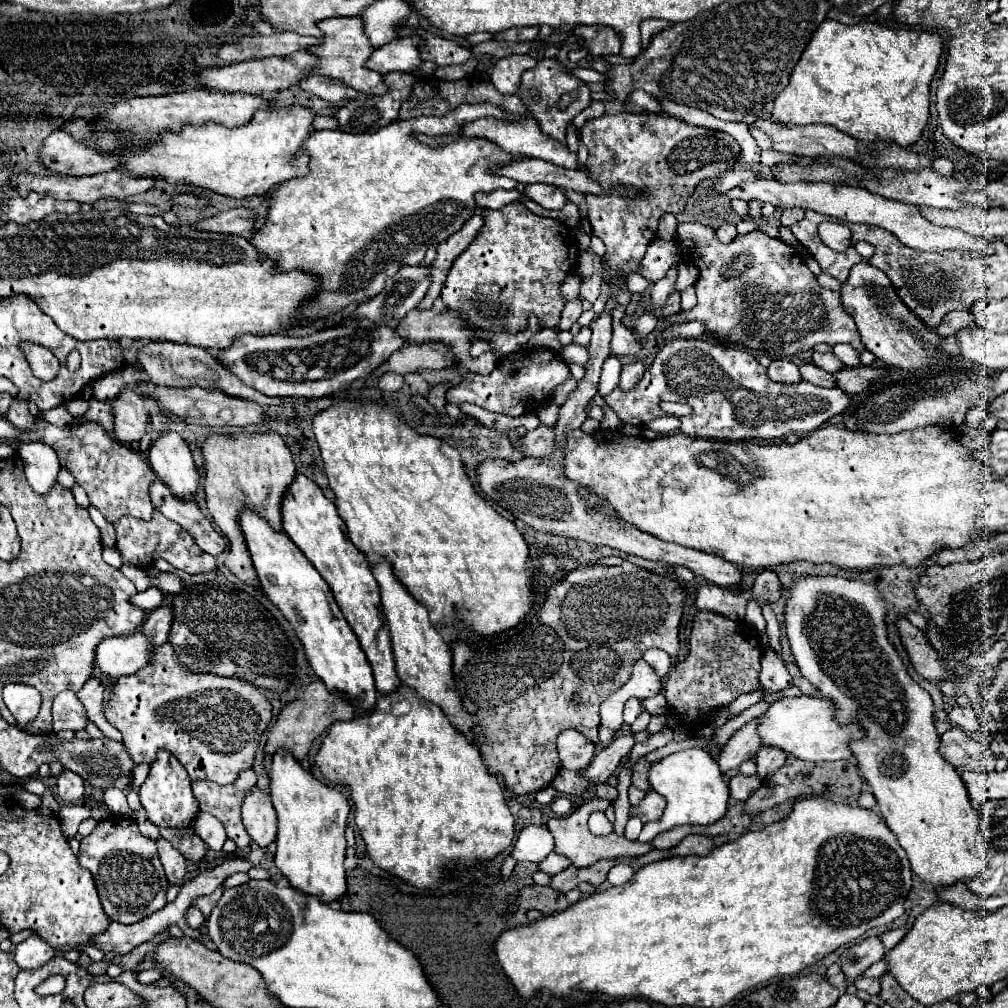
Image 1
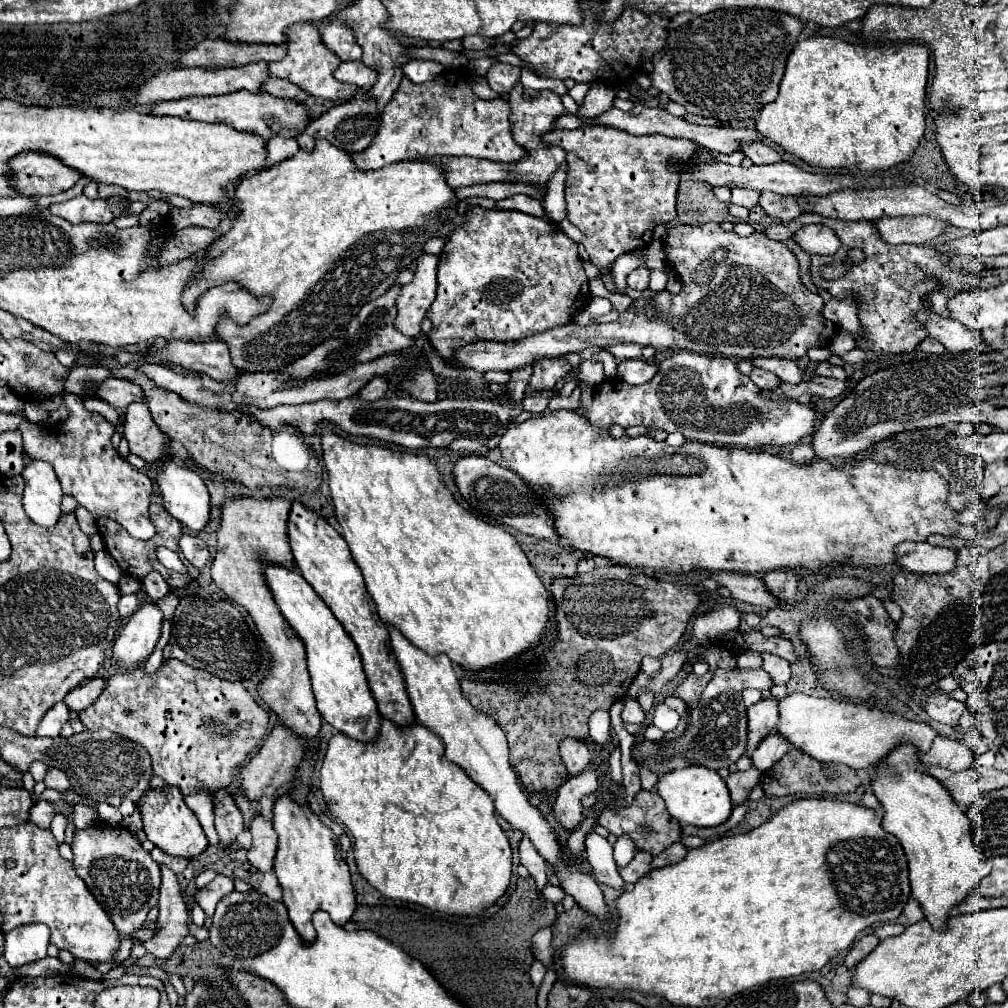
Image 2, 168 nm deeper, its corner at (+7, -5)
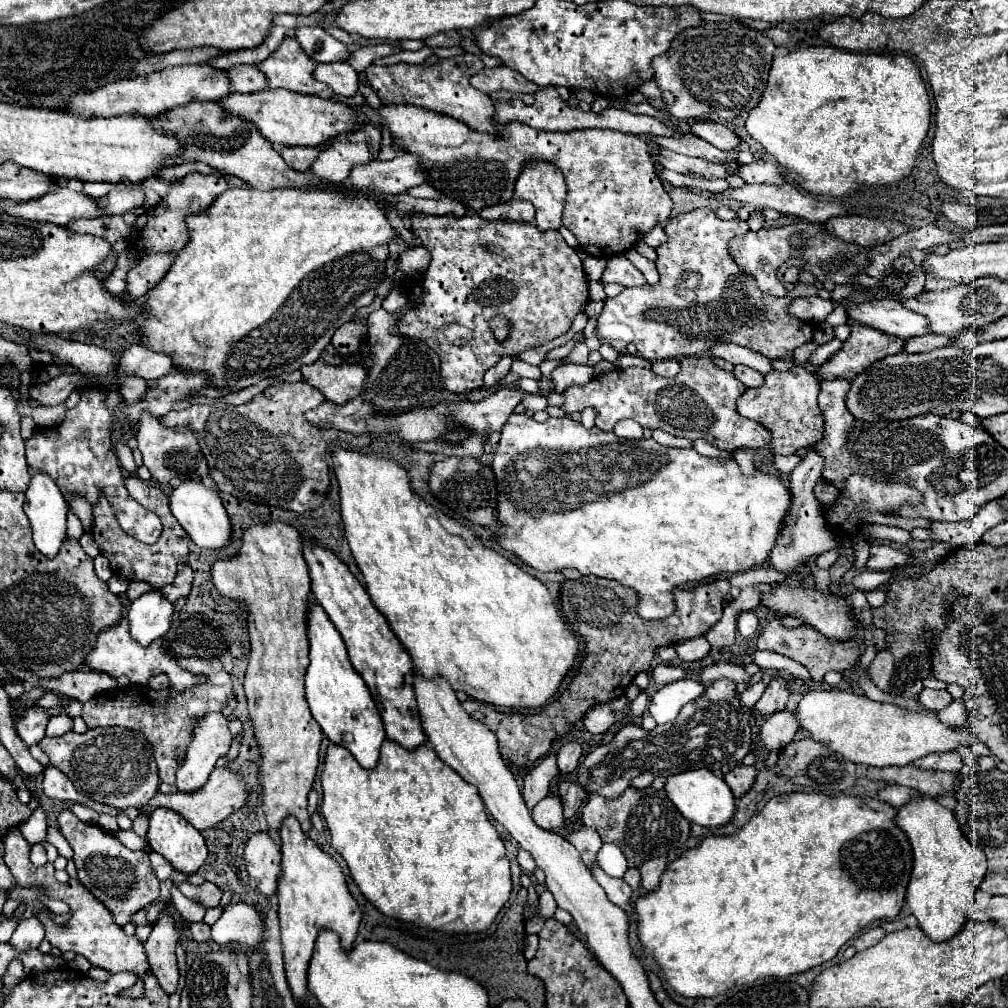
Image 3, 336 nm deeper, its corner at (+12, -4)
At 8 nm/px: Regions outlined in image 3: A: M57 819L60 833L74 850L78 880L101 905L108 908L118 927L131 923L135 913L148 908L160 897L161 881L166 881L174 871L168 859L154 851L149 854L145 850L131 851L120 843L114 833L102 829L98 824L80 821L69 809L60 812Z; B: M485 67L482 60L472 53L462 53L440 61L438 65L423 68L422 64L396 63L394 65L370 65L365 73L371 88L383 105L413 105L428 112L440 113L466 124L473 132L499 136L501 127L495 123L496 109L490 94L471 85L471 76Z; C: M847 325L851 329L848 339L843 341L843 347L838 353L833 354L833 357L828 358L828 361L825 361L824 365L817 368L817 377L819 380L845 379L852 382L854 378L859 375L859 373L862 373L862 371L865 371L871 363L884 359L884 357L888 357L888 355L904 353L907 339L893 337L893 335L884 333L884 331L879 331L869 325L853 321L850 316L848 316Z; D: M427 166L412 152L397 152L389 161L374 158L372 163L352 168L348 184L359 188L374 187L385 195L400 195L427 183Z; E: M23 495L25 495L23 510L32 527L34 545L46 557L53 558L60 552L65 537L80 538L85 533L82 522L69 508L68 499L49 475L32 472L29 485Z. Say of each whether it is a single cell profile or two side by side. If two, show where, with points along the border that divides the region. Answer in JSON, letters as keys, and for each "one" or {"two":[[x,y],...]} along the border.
{"A":{"two":[[149,854],[151,869],[160,882]]},"B":"one","C":"one","D":"one","E":{"two":[[69,508],[66,511],[67,535]]}}

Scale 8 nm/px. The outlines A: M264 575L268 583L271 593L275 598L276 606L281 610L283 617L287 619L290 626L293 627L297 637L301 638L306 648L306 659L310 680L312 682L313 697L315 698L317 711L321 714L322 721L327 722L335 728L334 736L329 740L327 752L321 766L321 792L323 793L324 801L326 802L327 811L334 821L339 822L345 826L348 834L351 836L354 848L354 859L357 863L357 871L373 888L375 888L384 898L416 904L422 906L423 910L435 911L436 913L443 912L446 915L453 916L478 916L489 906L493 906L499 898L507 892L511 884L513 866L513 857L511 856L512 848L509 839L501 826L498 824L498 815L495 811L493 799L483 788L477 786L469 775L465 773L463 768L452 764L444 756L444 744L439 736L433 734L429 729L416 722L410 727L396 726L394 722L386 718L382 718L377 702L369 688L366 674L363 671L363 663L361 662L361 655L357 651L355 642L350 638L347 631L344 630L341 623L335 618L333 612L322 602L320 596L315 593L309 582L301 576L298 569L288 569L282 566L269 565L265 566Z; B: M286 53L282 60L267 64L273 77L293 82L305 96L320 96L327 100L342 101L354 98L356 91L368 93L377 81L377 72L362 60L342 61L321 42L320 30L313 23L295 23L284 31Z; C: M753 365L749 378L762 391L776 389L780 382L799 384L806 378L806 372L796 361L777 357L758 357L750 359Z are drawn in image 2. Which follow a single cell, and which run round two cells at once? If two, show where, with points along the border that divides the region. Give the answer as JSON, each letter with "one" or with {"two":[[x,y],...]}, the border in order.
{"A":{"two":[[382,718],[379,733],[373,742],[362,743],[344,733],[335,732]]},"B":{"two":[[342,61],[332,75],[339,81],[352,83],[358,90]]},"C":{"two":[[754,368],[761,367],[772,371],[782,381]]}}

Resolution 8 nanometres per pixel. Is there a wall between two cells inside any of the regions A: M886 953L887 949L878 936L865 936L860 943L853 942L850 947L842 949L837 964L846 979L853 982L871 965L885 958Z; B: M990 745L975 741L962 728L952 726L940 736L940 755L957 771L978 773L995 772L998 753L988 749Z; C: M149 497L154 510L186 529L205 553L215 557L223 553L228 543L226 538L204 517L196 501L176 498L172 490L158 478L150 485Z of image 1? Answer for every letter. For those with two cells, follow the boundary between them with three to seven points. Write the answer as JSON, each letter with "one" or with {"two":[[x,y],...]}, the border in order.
{"A":"one","B":"one","C":"one"}

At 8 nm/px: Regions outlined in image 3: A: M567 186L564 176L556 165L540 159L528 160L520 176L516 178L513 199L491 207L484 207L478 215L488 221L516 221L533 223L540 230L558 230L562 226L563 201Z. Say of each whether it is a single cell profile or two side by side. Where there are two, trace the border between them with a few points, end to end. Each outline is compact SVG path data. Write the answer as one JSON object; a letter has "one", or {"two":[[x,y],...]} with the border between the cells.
{"A":{"two":[[513,198],[527,199],[531,203],[534,207],[533,223]]}}

